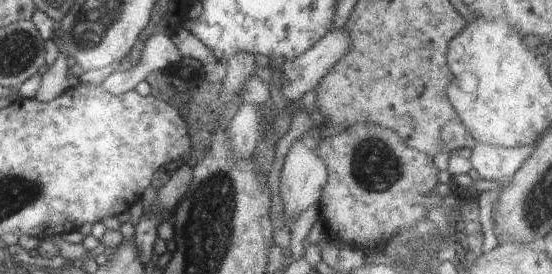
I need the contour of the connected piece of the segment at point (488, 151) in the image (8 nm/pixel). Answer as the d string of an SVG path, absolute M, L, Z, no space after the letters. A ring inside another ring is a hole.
M477 142L471 150L468 158L472 168L479 172L479 176L485 180L495 180L500 184L510 182L517 169L524 163L524 160L535 150L535 145L522 147L498 147Z

